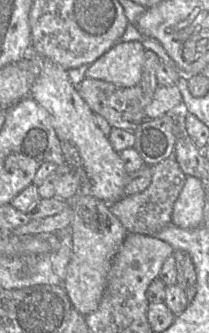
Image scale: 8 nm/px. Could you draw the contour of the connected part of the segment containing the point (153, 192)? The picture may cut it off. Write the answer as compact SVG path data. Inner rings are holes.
M174 157L151 166L151 174L151 183L145 190L109 204L109 210L121 222L127 233L154 236L171 223L172 208L184 186L185 174Z

